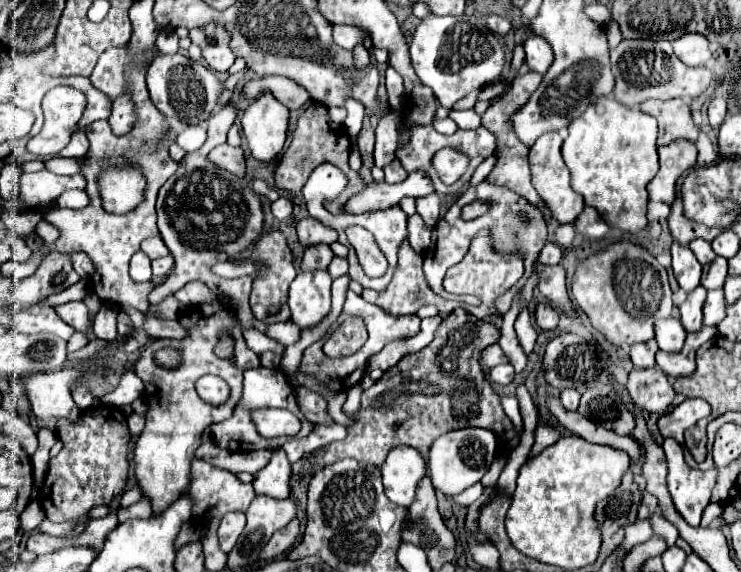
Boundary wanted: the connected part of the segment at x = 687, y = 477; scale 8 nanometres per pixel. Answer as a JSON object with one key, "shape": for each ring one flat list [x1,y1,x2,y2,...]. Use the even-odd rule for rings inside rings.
{"shape":[[673,438,664,439,662,448,669,466,667,486,669,486,673,504,687,524,699,526,703,508,711,500,715,472,713,470,701,472,701,470,689,468,685,462,683,447]]}

